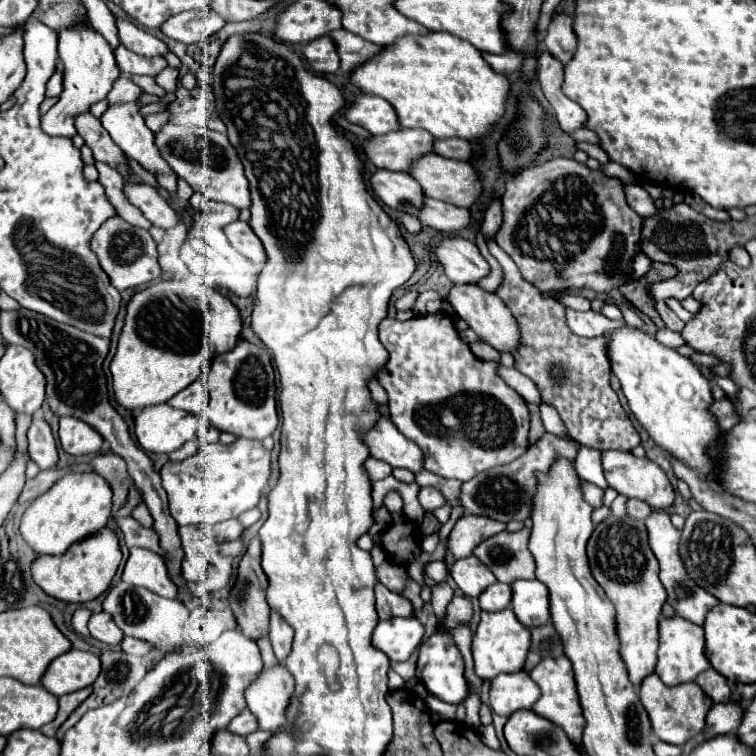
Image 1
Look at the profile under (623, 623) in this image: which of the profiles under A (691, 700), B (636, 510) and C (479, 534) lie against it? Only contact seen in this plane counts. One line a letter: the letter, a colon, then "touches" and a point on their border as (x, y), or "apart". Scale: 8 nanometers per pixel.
A: touches (645, 677)
B: touches (635, 518)
C: apart

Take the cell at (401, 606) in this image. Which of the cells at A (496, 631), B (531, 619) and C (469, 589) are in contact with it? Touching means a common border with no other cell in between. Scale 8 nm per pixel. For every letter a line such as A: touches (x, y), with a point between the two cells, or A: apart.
A: apart
B: apart
C: apart

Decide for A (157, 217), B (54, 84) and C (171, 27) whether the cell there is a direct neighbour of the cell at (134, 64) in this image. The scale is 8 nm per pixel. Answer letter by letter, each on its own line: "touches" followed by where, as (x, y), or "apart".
A: apart
B: apart
C: apart

